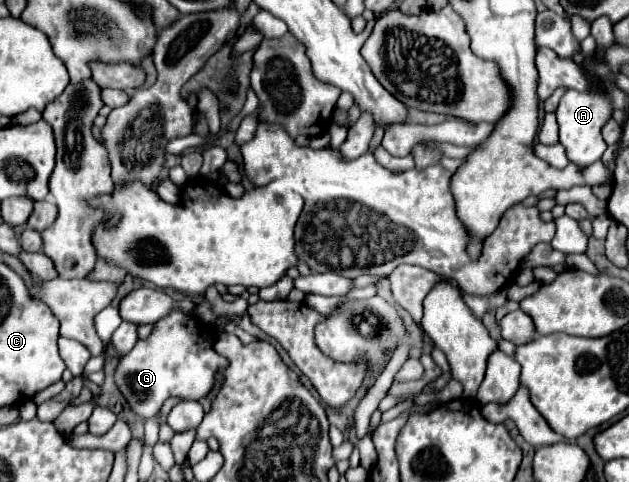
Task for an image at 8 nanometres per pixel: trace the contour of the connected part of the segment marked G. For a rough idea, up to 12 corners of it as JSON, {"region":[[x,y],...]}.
{"region":[[181,311],[119,361],[115,383],[149,419],[205,397],[227,363]]}

